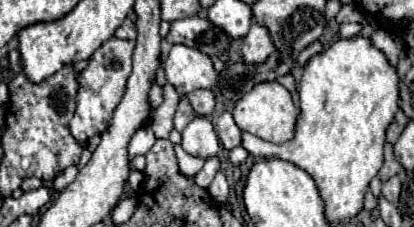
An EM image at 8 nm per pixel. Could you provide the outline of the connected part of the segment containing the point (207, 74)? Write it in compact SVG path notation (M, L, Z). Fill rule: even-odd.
M173 45L165 61L167 81L179 93L191 93L195 89L213 89L217 83L217 71L209 55L187 45Z

